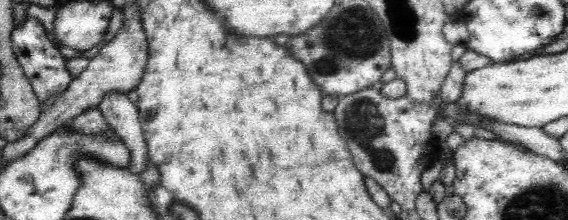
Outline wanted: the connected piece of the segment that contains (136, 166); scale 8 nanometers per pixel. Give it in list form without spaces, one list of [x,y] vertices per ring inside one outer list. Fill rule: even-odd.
[[[114,93],[106,95],[99,102],[99,109],[109,128],[121,137],[122,143],[130,153],[130,164],[127,169],[132,174],[142,174],[148,168],[150,160],[139,108],[128,99],[127,94]]]

